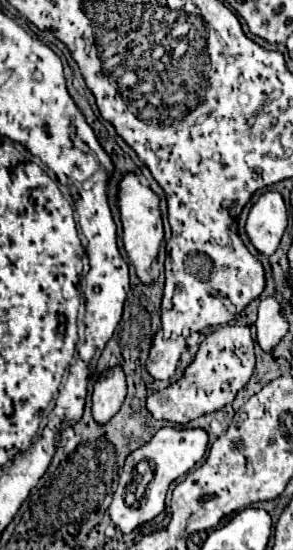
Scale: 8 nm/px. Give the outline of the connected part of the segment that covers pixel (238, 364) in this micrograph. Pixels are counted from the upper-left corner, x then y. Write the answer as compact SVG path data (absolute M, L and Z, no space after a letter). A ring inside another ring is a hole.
M223 325L213 331L201 343L195 359L187 365L183 377L147 397L147 411L155 419L167 419L173 423L189 423L205 413L217 411L231 403L237 391L249 381L255 369L255 343L247 325Z

